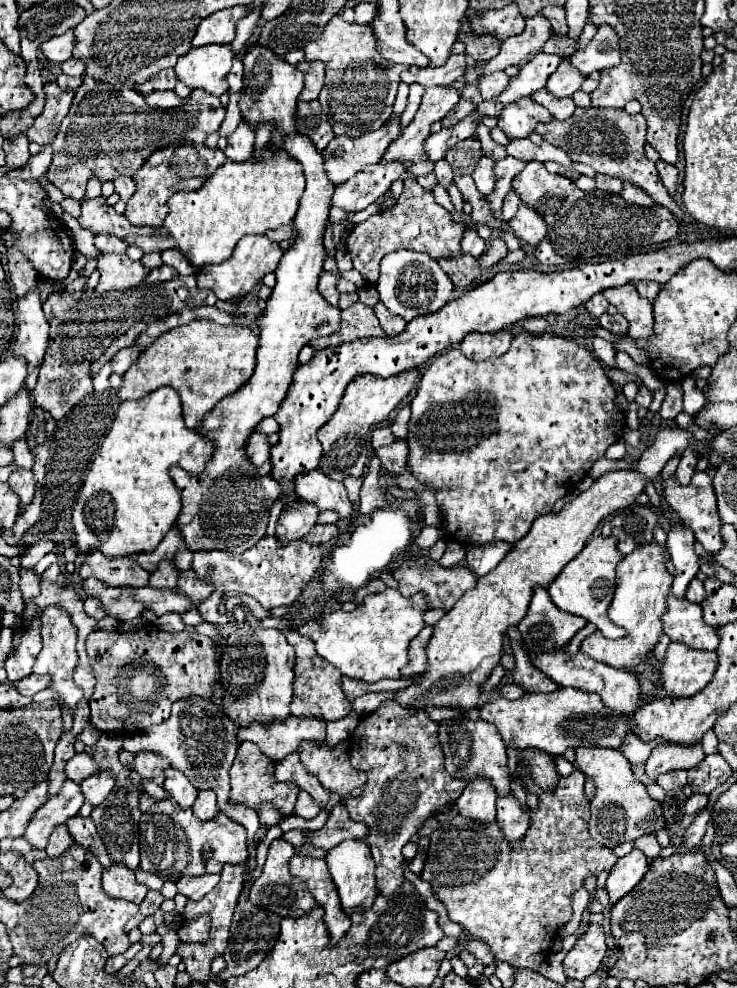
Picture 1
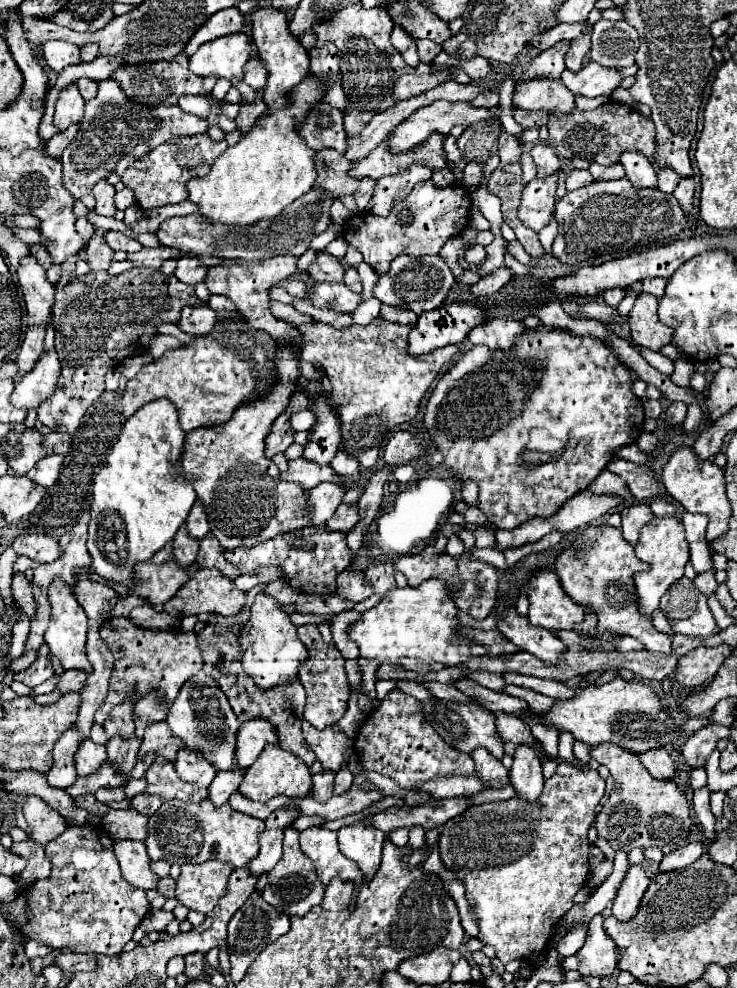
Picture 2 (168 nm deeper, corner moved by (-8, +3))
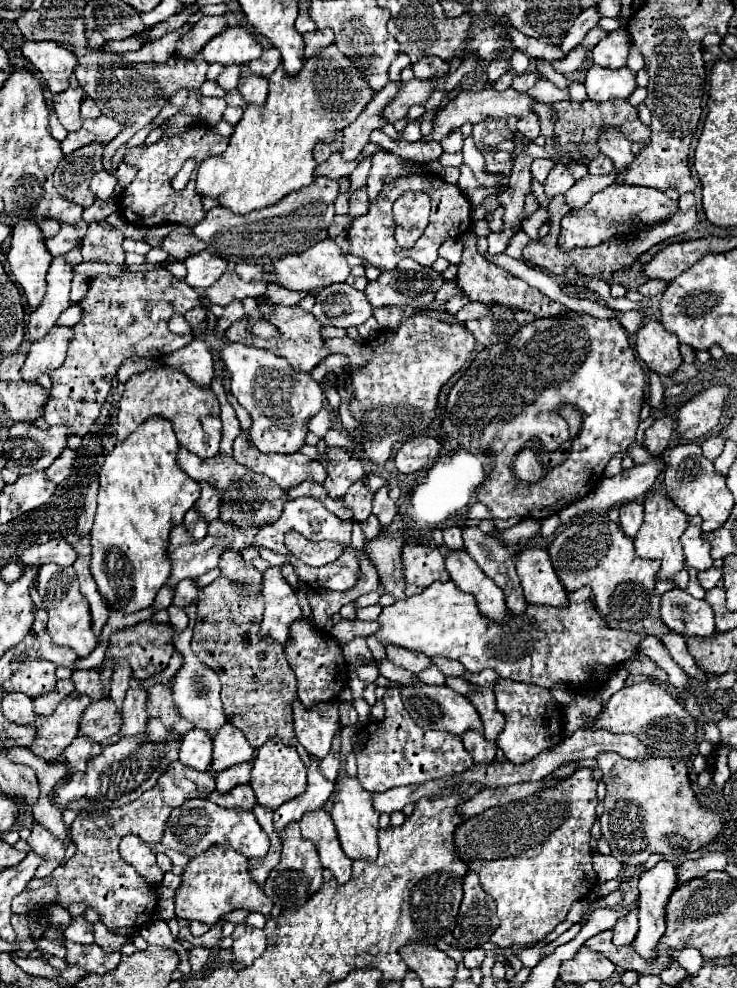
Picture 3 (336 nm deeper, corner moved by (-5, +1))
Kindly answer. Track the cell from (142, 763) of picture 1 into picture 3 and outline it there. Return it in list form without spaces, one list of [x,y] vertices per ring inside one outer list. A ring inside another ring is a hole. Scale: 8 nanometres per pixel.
[[[171,683],[153,685],[147,693],[147,717],[161,719],[167,727],[175,729],[179,735],[185,735],[193,725],[179,719],[173,701],[171,701]]]

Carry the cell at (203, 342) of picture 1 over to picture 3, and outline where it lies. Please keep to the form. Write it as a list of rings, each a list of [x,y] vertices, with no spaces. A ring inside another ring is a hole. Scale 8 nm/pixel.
[[[157,367],[133,375],[125,383],[125,393],[119,401],[117,439],[123,441],[131,431],[139,427],[151,415],[161,415],[173,423],[177,439],[183,447],[199,457],[213,457],[219,451],[221,441],[221,407],[211,387],[195,385],[181,369]]]

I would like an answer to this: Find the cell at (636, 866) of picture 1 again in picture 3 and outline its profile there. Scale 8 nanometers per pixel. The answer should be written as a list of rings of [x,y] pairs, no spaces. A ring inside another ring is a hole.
[[[631,909],[613,927],[613,943],[615,945],[631,945],[635,935],[637,935],[637,911]]]

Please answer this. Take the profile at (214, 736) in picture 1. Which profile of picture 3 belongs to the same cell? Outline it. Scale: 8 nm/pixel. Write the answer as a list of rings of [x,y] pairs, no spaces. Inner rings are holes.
[[[171,627],[171,637],[173,637],[173,645],[183,653],[185,663],[179,669],[177,677],[173,679],[173,703],[175,709],[179,713],[181,719],[193,723],[193,727],[199,727],[203,731],[207,731],[207,735],[215,735],[215,731],[219,731],[219,727],[223,727],[223,723],[227,723],[227,717],[223,713],[223,705],[219,699],[219,691],[221,691],[221,683],[215,671],[211,671],[209,667],[205,667],[191,651],[189,643],[191,643],[191,629],[183,629],[177,631],[175,627]]]

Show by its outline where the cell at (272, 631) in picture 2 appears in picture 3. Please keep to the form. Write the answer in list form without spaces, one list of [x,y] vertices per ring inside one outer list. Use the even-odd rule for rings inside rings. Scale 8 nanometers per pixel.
[[[269,567],[263,573],[265,613],[261,619],[261,637],[285,647],[291,639],[291,623],[301,619],[301,609],[293,587],[283,579],[279,567]]]

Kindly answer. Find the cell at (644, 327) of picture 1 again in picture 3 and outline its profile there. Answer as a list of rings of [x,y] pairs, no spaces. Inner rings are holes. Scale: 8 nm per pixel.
[[[645,319],[637,331],[635,351],[655,373],[667,375],[681,365],[677,335],[663,329],[657,319]]]

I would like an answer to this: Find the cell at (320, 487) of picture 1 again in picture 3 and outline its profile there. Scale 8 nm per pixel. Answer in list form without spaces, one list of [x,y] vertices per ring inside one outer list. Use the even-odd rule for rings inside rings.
[[[239,435],[235,439],[233,459],[237,459],[241,465],[249,467],[255,473],[267,475],[283,491],[289,491],[291,487],[295,487],[303,481],[323,483],[323,479],[327,479],[327,471],[319,461],[309,459],[301,453],[291,453],[291,455],[265,455],[265,453],[259,453],[257,447],[247,441],[245,435]]]

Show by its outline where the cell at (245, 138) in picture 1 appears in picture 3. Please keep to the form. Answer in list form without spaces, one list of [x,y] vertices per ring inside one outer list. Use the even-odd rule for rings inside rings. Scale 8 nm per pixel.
[[[241,67],[241,81],[237,89],[245,105],[265,105],[269,95],[269,81],[265,77],[253,75],[247,67]]]

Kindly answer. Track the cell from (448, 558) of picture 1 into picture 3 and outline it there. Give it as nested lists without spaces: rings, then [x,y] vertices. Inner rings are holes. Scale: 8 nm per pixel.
[[[447,527],[447,529],[443,529],[443,539],[445,539],[445,545],[451,551],[463,549],[463,537],[461,537],[461,529],[459,527]]]

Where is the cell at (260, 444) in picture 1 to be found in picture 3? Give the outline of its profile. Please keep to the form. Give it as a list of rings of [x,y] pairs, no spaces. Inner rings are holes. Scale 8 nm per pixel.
[[[207,317],[207,343],[215,351],[215,355],[225,363],[231,377],[231,393],[239,401],[241,407],[251,415],[251,431],[249,437],[253,445],[261,453],[295,453],[305,443],[307,423],[309,419],[323,407],[323,389],[317,381],[311,379],[309,373],[295,371],[287,359],[273,355],[271,351],[263,351],[257,347],[249,347],[243,343],[227,343],[225,335],[215,331],[217,317]]]

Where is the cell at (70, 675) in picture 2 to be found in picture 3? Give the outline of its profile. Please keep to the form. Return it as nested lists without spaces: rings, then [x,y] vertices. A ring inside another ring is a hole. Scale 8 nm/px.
[[[99,669],[73,671],[71,679],[75,683],[75,691],[91,697],[91,701],[97,701],[103,695],[101,693],[101,681],[99,681]]]

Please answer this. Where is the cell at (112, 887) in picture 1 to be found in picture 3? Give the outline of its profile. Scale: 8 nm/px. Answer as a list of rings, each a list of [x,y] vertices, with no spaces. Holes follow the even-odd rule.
[[[125,835],[119,843],[121,857],[135,867],[135,871],[147,879],[149,885],[159,887],[163,881],[163,871],[155,865],[155,855],[149,851],[149,847],[143,843],[137,835]]]

